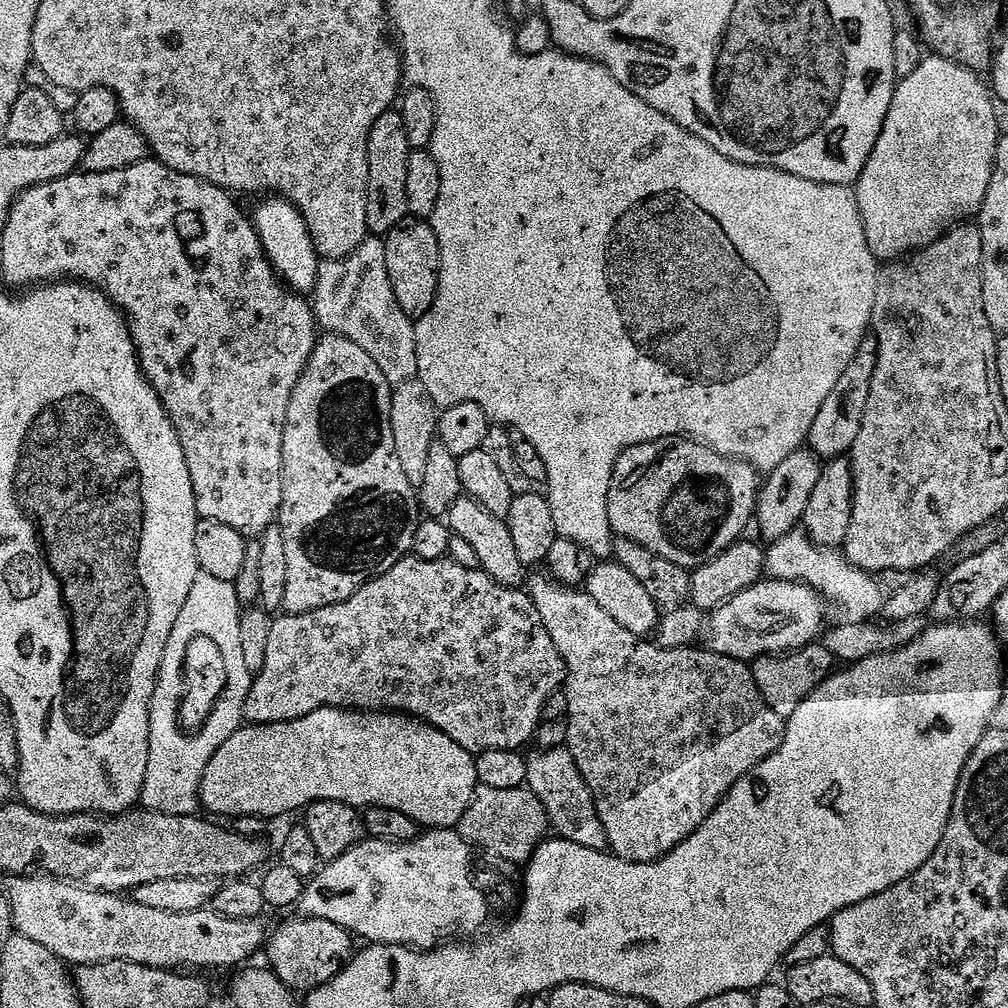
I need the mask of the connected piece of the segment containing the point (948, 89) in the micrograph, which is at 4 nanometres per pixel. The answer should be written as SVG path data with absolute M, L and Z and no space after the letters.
M932 54L921 59L918 70L914 70L914 74L903 77L897 83L892 105L886 114L886 122L882 126L882 134L862 170L860 179L854 185L856 204L860 207L860 216L864 220L866 242L877 261L895 262L913 252L919 252L921 248L930 246L940 236L943 236L945 232L965 223L969 218L975 217L979 213L980 207L984 205L986 190L990 186L990 178L992 177L992 167L996 161L996 147L1000 141L1002 129L1000 129L999 122L996 121L997 105L994 103L993 93L990 91L989 85L985 81L983 84L980 80L983 79L977 73L971 72L969 68L963 68L960 64L943 60L941 56Z

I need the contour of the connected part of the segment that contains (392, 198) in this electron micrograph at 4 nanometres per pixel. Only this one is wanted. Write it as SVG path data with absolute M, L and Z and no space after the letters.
M389 110L374 122L368 139L368 189L366 190L366 222L373 237L387 237L390 230L409 219L406 202L406 166L414 150L406 138L406 126L399 111Z

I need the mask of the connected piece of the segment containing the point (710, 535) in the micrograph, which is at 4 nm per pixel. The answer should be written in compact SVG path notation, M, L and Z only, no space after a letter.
M669 436L667 440L646 442L645 444L639 444L625 450L614 466L614 474L610 482L610 494L608 495L610 526L613 533L619 539L638 542L638 546L646 546L646 550L650 550L654 554L666 558L666 562L674 562L683 568L695 570L701 568L706 562L718 558L718 554L725 552L730 545L736 543L737 540L741 539L747 533L744 531L750 528L756 515L756 499L760 496L761 483L761 473L753 468L752 465L745 464L743 460L732 460L728 456L718 454L713 448L708 448L704 444L701 444L699 440L690 440L683 436Z

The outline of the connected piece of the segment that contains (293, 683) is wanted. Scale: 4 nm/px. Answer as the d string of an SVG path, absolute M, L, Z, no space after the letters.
M407 555L386 574L374 578L364 584L350 598L341 604L319 608L301 616L280 614L272 621L270 643L266 646L266 662L262 670L253 679L252 689L246 698L244 719L249 725L281 724L298 718L306 718L306 714L314 714L323 708L343 708L345 710L383 710L397 714L415 716L426 724L432 724L439 732L446 734L462 750L473 754L490 750L510 750L520 752L527 744L533 743L536 732L544 720L546 698L550 694L561 691L568 679L568 671L564 665L562 654L554 646L554 638L546 630L542 622L542 614L538 614L538 606L534 606L532 597L527 591L519 588L507 588L494 582L486 573L479 570L466 570L466 566L458 566L451 558L443 560L420 560L417 556Z

